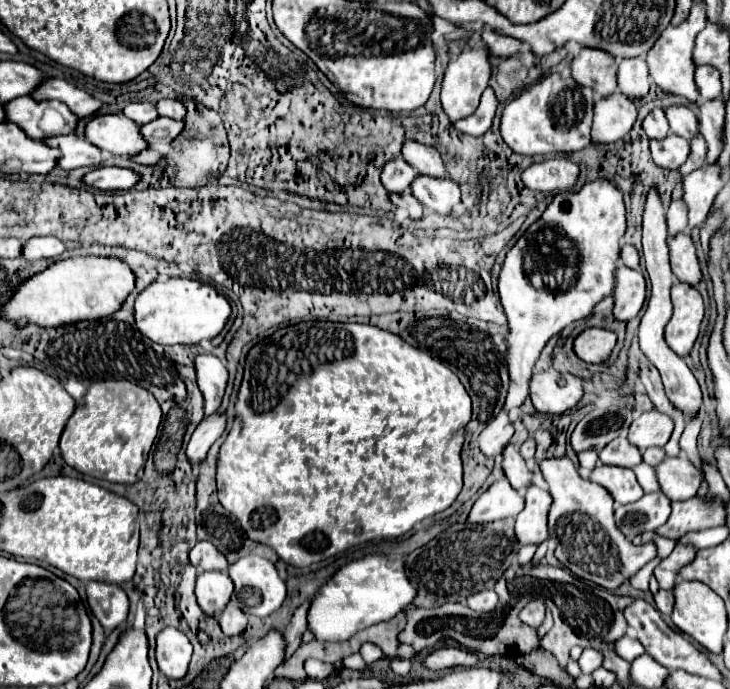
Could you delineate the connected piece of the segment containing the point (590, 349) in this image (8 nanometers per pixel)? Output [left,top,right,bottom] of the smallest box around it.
[573,327,617,363]

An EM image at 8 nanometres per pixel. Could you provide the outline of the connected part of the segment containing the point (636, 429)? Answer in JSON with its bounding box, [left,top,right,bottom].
[629,409,673,451]

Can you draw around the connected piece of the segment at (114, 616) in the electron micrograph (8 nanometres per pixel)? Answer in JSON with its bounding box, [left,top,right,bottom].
[87,581,129,633]

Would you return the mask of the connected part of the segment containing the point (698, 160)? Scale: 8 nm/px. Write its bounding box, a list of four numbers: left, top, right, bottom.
[677,133,707,175]

